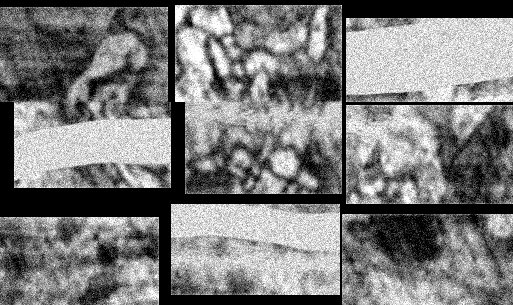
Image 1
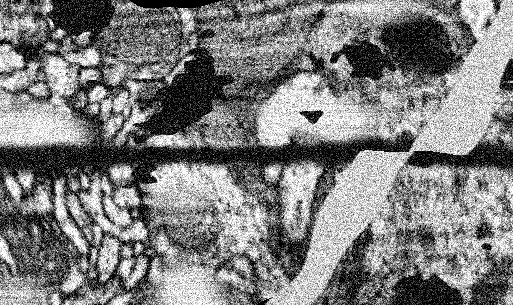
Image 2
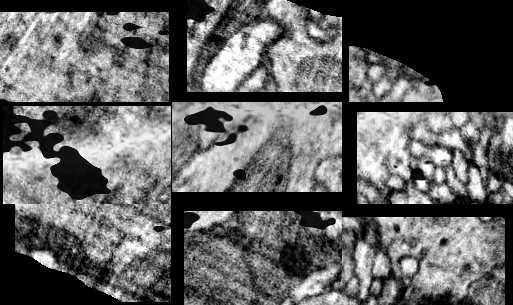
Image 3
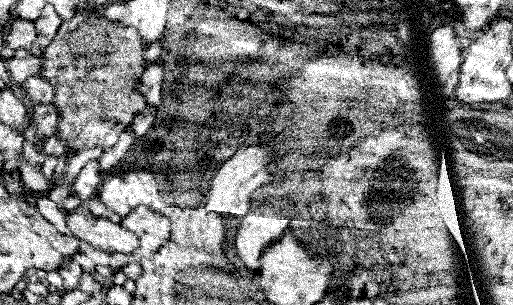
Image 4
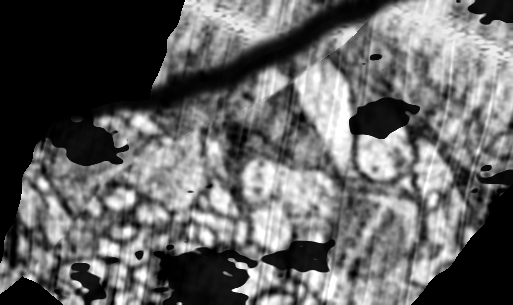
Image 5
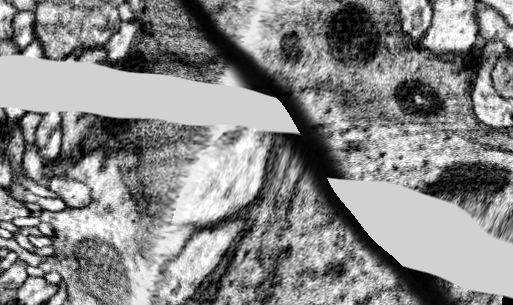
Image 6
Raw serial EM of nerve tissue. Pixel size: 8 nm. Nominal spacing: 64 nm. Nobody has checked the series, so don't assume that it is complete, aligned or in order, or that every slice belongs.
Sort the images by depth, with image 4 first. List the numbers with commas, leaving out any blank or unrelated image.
4, 5, 3, 6, 2, 1

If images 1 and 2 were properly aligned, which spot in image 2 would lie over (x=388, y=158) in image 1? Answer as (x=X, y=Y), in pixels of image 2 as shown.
(x=223, y=229)

